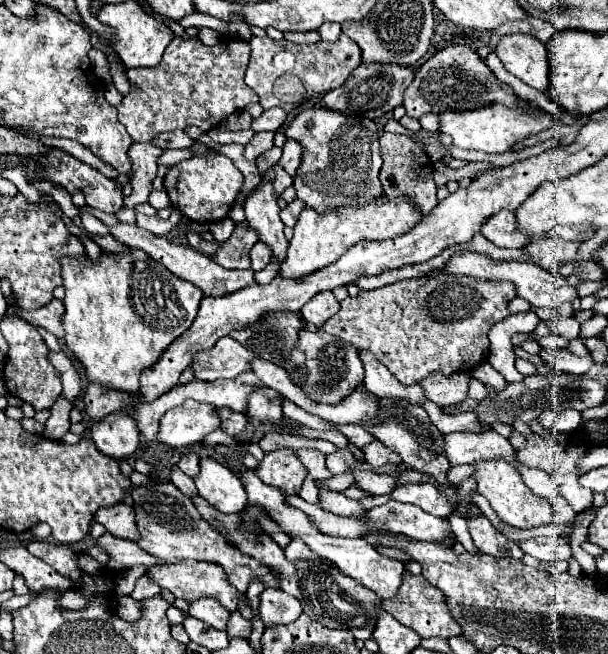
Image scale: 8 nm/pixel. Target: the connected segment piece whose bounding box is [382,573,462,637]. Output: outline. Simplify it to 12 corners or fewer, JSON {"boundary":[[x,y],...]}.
{"boundary":[[404,573],[398,597],[382,601],[420,637],[462,633],[442,593]]}

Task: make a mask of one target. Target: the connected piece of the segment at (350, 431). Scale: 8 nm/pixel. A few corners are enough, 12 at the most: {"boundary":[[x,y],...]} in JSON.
{"boundary":[[340,425],[358,449],[374,441],[374,435],[360,425]]}

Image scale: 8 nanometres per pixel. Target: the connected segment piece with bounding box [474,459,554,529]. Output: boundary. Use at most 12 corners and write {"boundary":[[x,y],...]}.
{"boundary":[[482,461],[474,473],[502,521],[532,529],[554,521],[506,461]]}

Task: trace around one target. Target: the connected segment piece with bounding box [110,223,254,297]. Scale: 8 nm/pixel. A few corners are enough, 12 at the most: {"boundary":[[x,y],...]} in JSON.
{"boundary":[[136,225],[110,227],[118,241],[146,251],[208,297],[254,283],[212,257]]}

